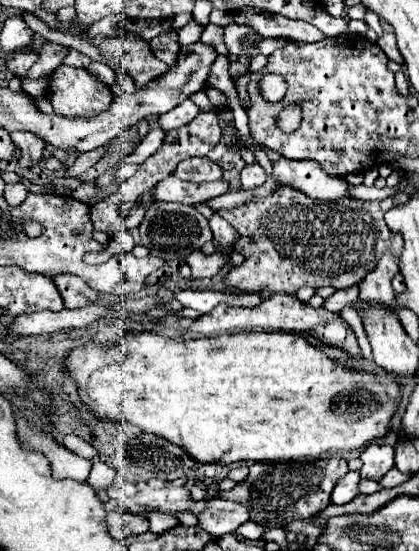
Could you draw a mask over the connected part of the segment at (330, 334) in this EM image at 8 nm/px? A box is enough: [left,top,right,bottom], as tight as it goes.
[191,293,363,359]

